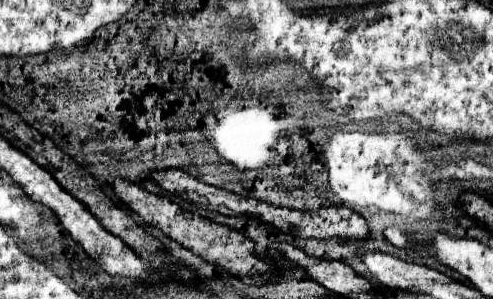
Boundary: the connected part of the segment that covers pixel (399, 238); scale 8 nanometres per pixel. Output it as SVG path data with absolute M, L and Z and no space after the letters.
M388 227L386 231L384 231L384 235L386 235L386 239L392 243L392 245L398 245L398 247L406 247L408 245L408 237L406 237L406 233L402 233L398 227Z

